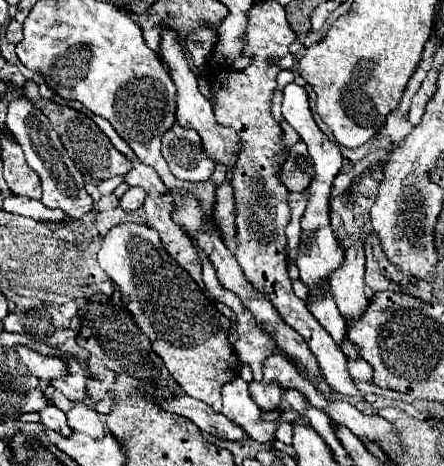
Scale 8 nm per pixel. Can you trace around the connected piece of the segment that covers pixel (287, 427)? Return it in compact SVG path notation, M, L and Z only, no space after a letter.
M281 422L281 424L277 426L275 438L281 440L283 444L291 444L291 440L293 440L293 426L291 426L291 422Z

